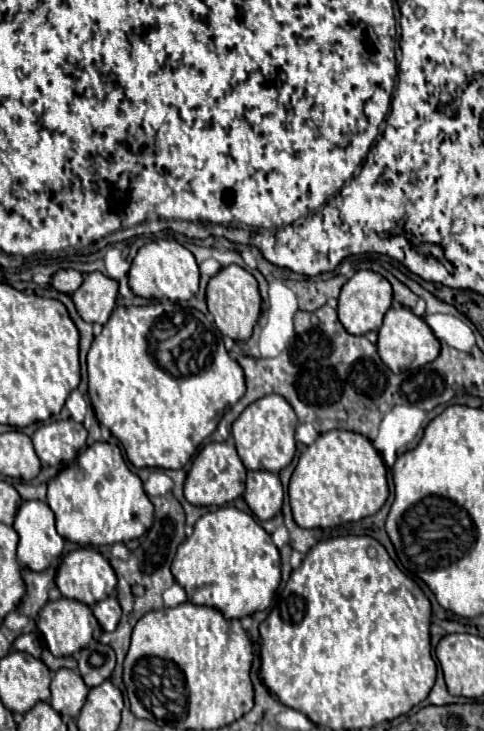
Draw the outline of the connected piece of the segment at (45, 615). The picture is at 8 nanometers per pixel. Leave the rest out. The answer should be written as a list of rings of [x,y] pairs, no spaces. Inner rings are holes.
[[[65,597],[49,601],[37,617],[37,629],[55,657],[73,655],[87,647],[95,627],[97,619],[91,609],[85,603]]]

